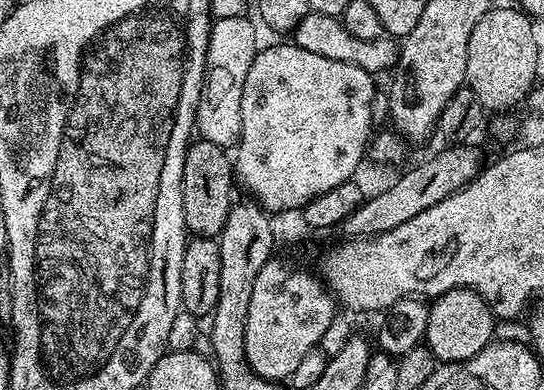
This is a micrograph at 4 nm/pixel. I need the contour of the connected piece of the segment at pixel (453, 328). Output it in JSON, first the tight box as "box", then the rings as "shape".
{"box":[423,287,495,364],"shape":[[[466,287],[451,289],[429,303],[423,343],[442,364],[462,363],[494,342],[493,323],[495,324],[493,308],[482,295]]]}

